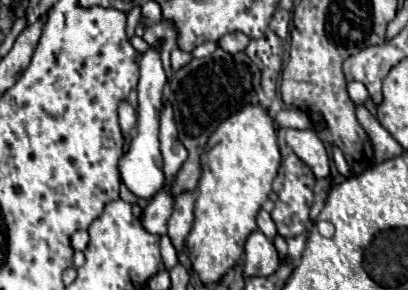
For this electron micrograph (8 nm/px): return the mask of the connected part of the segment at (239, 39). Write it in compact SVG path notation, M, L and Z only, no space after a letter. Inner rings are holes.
M230 32L230 34L222 36L218 44L220 44L222 50L226 50L230 54L236 54L236 52L242 52L248 46L248 42L250 42L250 38L246 34L242 34L242 32Z

